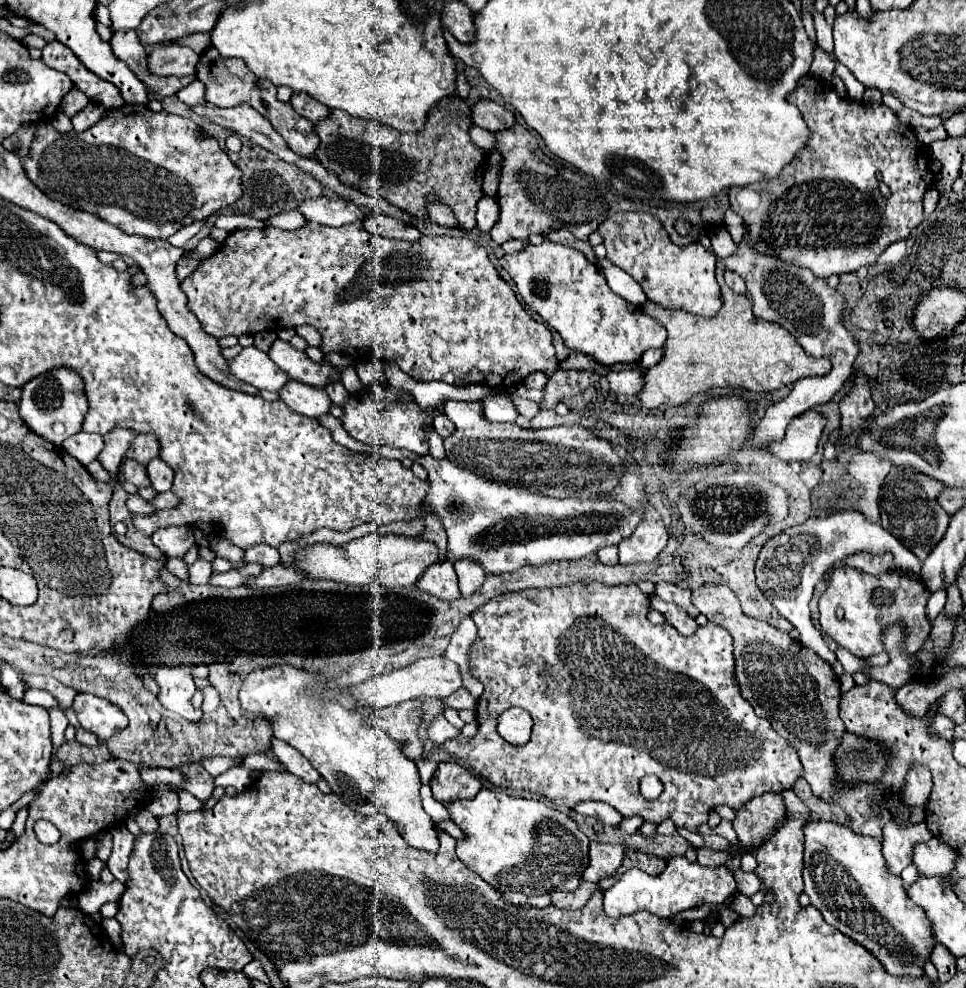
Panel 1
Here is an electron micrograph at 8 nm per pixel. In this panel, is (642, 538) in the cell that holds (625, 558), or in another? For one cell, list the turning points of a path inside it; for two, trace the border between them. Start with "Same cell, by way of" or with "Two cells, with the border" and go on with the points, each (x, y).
Same cell, by way of (640, 550)

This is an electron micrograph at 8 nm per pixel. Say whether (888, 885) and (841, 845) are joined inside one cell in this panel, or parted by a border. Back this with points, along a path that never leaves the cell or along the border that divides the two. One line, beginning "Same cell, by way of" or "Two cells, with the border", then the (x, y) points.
Same cell, by way of (844, 857)

